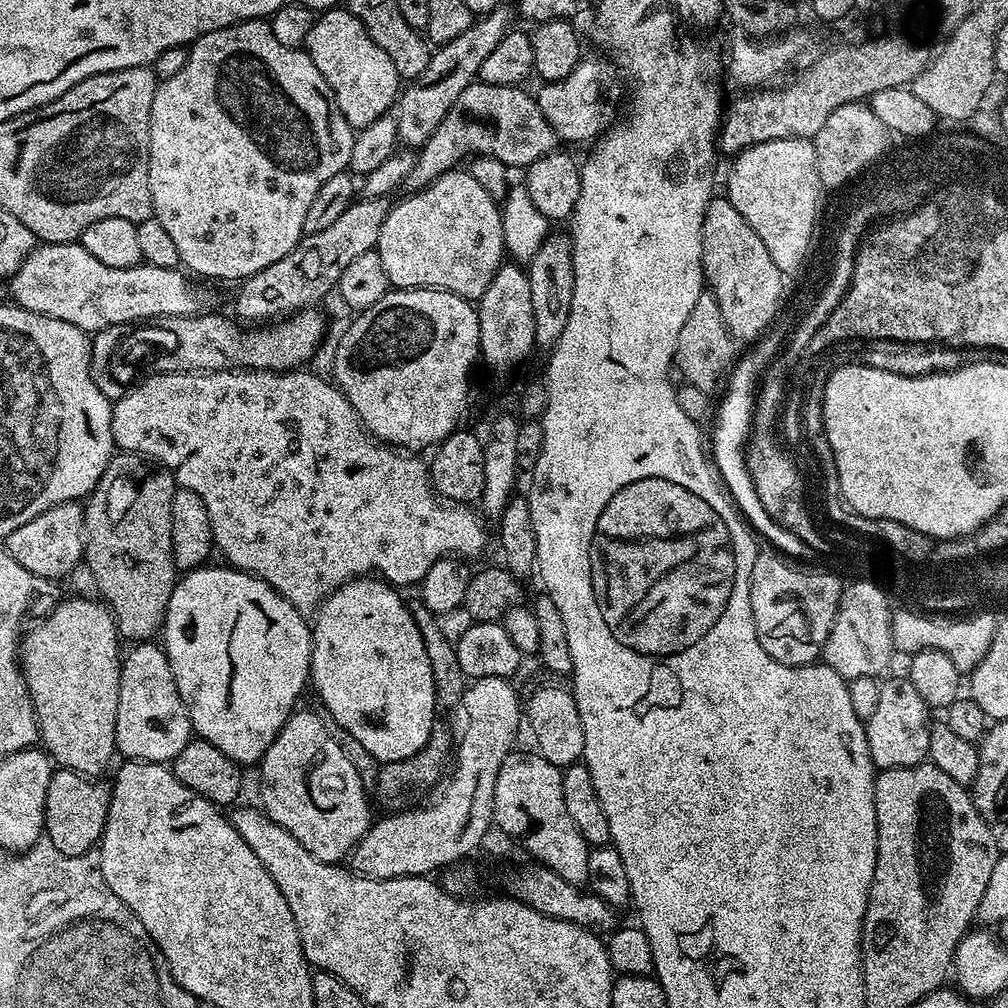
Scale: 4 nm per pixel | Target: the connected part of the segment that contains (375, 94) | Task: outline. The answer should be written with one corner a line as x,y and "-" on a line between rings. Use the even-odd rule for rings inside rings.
337,6
321,11
317,15
314,26
308,35
306,51
308,57
314,62
314,66
318,66
318,74
322,74
322,78
326,78
332,96
338,102
338,110
342,110
346,122
353,130
362,129
375,119
389,115
393,111
402,91
402,81
398,70
394,70
394,62
390,62
386,50
382,50
382,46
378,46
378,42
374,42
374,38
370,38
366,26
354,13
348,11
347,7

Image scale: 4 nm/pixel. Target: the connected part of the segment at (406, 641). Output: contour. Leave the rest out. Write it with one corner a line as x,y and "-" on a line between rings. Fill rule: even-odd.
380,578
347,580
342,587
334,589
322,601
319,608
315,609
314,617
316,616
316,621
313,619
310,624
312,630
311,687
316,687
316,692
320,695
320,700
324,703
325,710
332,715
333,721
331,720
331,723
333,725
336,723
342,731
349,732
381,765
398,762
400,759
410,758
411,755
418,754
426,746
426,742
430,738
431,726
438,719
436,687
434,686
434,678
437,673
430,670
430,662
433,657
426,654
426,644
422,642
422,634
418,634
417,617
415,615
412,616
411,610
404,605
403,598
396,592
399,591
393,585

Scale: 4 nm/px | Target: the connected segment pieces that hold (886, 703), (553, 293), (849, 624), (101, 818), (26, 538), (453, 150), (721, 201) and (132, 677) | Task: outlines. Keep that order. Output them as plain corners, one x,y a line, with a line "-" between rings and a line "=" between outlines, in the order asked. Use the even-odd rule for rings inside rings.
907,678
888,680
876,696
872,713
866,716
864,733
870,750
870,758
877,769
901,768
923,764
928,760
933,721
928,720
928,703
914,690
=
550,234
542,246
538,246
538,254
527,261
526,271
530,282
531,305
534,306
534,326
536,327
537,349
551,349
552,345
562,338
562,330
566,330
566,318
570,318
570,298
574,298
574,262
572,261
572,242
567,235
=
868,578
841,589
839,610
835,622
824,643
823,663
831,666
835,672
849,682
870,678
880,673
890,662
896,647
892,638
893,605
885,601
875,584
=
69,768
53,771
50,786
46,790
44,832
50,838
54,850
67,856
84,856
99,845
112,797
109,785
100,783
104,782
81,776
=
71,500
50,510
42,510
38,518
30,518
30,522
18,526
18,530
10,530
10,534
3,537
2,547
18,566
22,566
22,570
34,578
45,576
48,580
56,580
59,576
71,577
74,566
84,558
84,504
=
473,82
458,94
458,102
450,106
446,118
438,122
438,130
420,145
414,170
403,182
409,193
420,192
442,174
453,171
469,157
493,156
510,170
526,170
538,158
557,151
558,134
542,114
535,95
523,92
515,84
=
714,198
708,203
702,230
702,266
707,287
717,300
733,340
755,342
765,335
782,308
780,291
785,277
774,266
770,250
762,246
762,238
750,230
750,222
726,198
=
140,642
129,647
120,666
120,689
118,690
118,718
114,726
116,751
125,761
142,760
145,764
167,765
175,756
182,754
182,746
193,739
190,714
178,694
174,674
170,670
168,655
156,642

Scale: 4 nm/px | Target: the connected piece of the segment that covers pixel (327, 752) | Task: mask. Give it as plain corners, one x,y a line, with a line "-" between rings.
303,710
288,717
260,759
259,803
264,813
278,826
290,830
314,858
340,864
367,834
374,815
359,770
352,765
343,746
328,733
329,725
325,724
314,713

